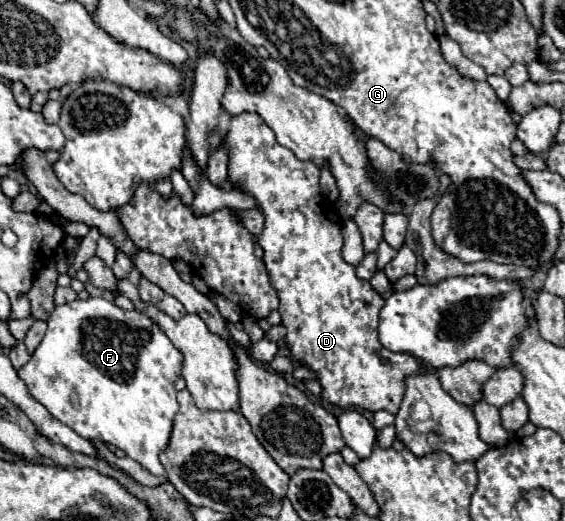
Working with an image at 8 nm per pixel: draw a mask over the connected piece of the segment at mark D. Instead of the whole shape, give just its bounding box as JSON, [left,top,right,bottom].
[223,112,427,414]

